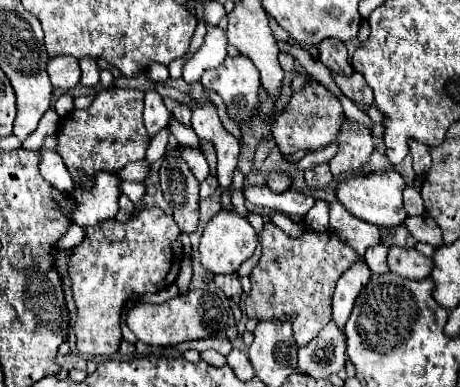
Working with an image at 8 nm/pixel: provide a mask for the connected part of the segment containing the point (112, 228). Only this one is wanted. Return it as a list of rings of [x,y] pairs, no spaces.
[[[141,207],[137,215],[133,215],[127,223],[101,221],[99,225],[85,229],[85,233],[87,233],[85,241],[79,247],[75,247],[69,261],[71,279],[73,279],[73,295],[77,301],[77,323],[75,323],[77,349],[83,355],[113,355],[121,343],[119,313],[127,297],[131,293],[141,293],[141,295],[157,293],[175,281],[181,259],[183,259],[183,251],[177,241],[179,231],[171,215],[163,213],[157,207]]]

